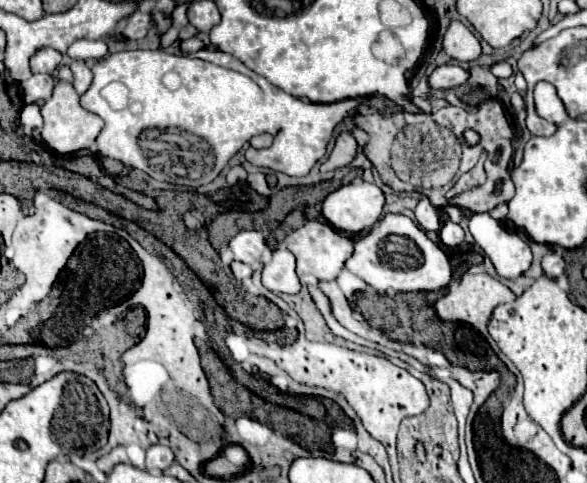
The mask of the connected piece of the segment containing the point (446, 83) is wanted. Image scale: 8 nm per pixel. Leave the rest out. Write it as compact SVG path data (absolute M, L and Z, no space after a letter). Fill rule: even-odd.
M437 66L429 76L429 86L433 90L449 90L455 86L465 84L469 78L469 70L463 70L461 66Z

